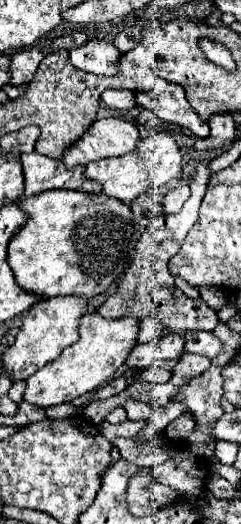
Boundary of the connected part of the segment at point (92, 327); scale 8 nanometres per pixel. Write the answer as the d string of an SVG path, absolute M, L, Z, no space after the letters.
M97 312L85 314L79 324L79 340L65 348L61 356L45 364L37 374L27 378L25 400L39 408L49 408L65 402L73 402L85 392L97 390L105 384L121 364L125 364L129 352L135 346L139 322L135 318L123 320L103 320Z

